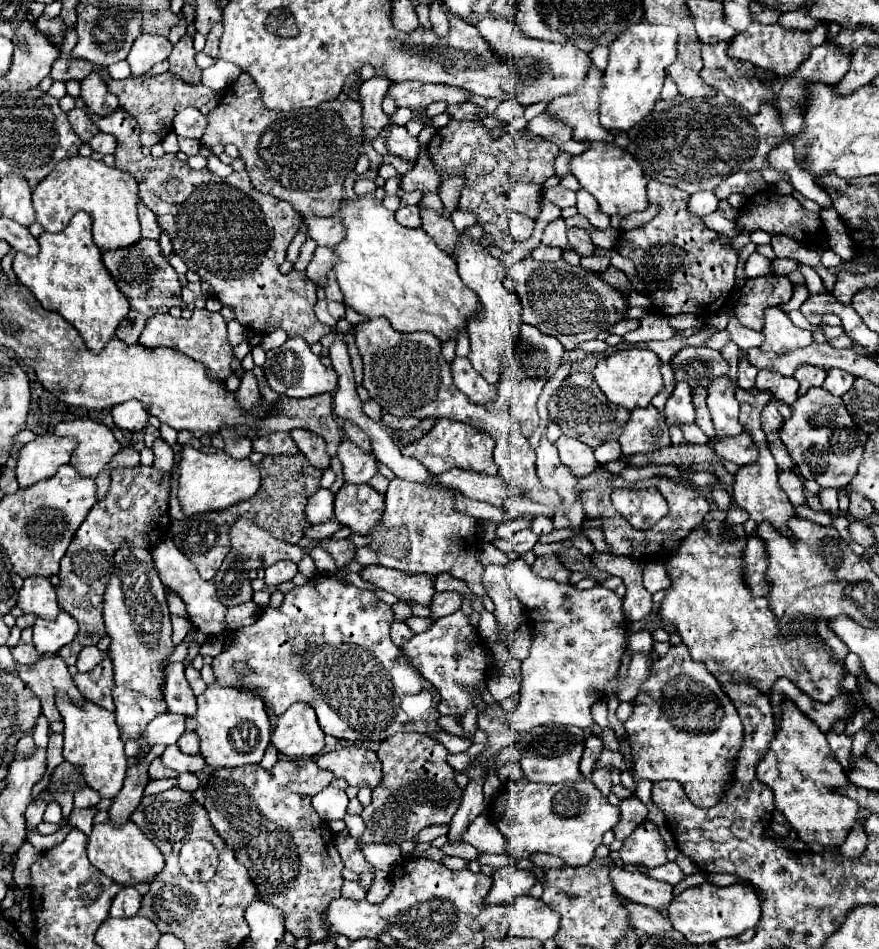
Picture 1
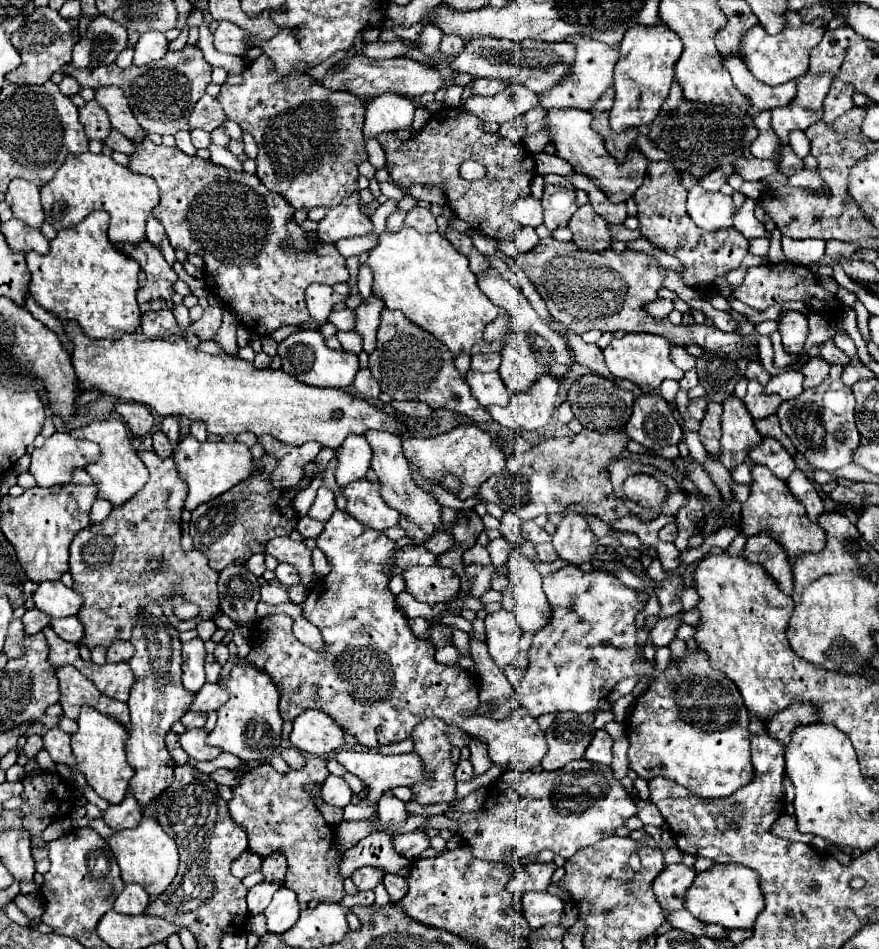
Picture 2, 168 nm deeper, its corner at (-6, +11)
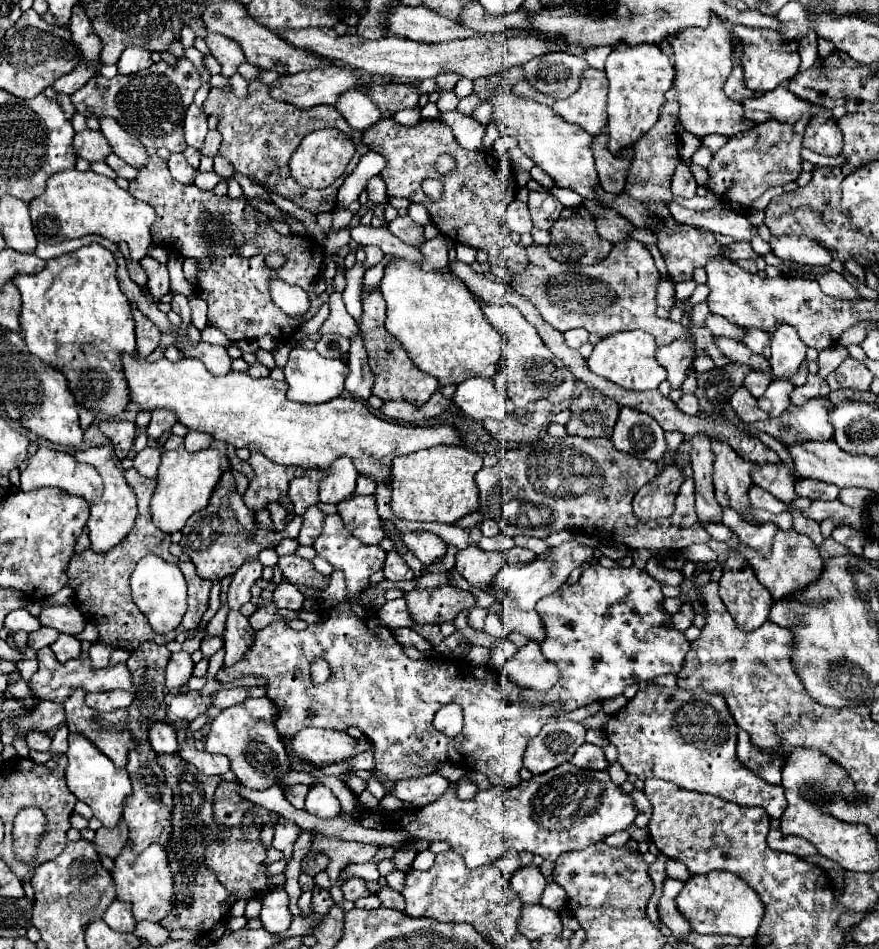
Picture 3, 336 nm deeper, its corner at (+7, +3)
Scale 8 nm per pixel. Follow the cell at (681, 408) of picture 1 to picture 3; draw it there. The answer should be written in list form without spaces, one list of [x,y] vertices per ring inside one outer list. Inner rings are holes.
[[[677,339],[665,347],[659,347],[657,361],[667,369],[667,381],[671,383],[671,389],[679,389],[685,381],[685,371],[693,361],[693,339]]]

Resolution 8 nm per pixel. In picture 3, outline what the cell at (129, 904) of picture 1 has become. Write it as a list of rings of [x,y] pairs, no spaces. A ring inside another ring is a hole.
[[[113,901],[103,915],[103,921],[119,933],[131,933],[135,929],[135,919],[131,915],[131,905],[123,901]]]

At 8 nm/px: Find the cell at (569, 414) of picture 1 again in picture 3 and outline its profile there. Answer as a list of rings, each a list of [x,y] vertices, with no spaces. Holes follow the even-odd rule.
[[[585,391],[571,403],[573,417],[567,423],[567,433],[579,437],[611,437],[619,409],[615,401],[599,391]]]

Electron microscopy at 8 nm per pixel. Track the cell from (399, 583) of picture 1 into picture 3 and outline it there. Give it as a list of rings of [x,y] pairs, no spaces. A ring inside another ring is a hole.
[[[441,585],[435,589],[413,589],[405,593],[405,599],[413,621],[419,625],[441,625],[455,621],[461,611],[469,611],[477,605],[477,599],[471,591],[463,591],[451,585]]]

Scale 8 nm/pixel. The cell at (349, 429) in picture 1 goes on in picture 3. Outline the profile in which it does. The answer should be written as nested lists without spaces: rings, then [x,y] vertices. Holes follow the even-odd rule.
[[[417,531],[417,533],[397,533],[405,545],[409,547],[409,551],[423,563],[423,565],[431,565],[437,563],[445,557],[447,545],[435,535],[435,533],[427,533],[427,531]]]

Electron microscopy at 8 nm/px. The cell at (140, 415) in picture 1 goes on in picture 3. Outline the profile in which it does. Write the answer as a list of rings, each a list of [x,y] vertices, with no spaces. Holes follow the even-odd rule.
[[[101,421],[99,429],[107,439],[111,439],[115,457],[125,459],[131,451],[133,439],[135,439],[135,425],[129,421]]]

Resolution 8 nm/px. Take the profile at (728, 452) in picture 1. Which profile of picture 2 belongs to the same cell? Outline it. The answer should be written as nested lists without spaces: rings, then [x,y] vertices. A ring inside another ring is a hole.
[[[762,439],[756,451],[750,451],[750,459],[758,465],[766,465],[776,477],[784,481],[796,469],[794,459],[788,455],[788,451],[784,451],[784,447],[776,439]]]

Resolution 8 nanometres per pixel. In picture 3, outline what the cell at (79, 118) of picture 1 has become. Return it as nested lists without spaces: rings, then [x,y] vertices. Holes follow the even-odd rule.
[[[85,129],[85,131],[77,133],[75,141],[73,141],[73,147],[77,151],[77,157],[87,159],[89,163],[105,161],[107,155],[113,153],[107,139],[101,135],[101,131],[91,131],[91,129]]]

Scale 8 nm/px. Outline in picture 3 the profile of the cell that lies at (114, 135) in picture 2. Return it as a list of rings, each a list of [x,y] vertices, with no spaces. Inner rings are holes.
[[[115,153],[107,157],[107,165],[109,165],[119,177],[123,177],[123,179],[127,179],[127,181],[133,181],[133,179],[137,177],[137,169],[133,169],[131,165],[127,165],[127,163],[125,163],[123,159],[119,159]]]

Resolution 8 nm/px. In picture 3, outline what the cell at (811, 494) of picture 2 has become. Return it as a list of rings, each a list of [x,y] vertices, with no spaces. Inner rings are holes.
[[[793,511],[793,529],[801,535],[807,535],[809,539],[813,539],[813,543],[817,543],[817,535],[819,535],[819,545],[823,543],[823,535],[819,531],[819,523],[817,521],[811,521],[811,519],[805,519],[801,515],[801,511]],[[813,535],[813,537],[811,537]]]

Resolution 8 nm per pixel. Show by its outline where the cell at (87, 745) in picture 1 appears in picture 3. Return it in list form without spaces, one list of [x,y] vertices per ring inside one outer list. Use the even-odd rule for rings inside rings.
[[[71,733],[69,735],[67,759],[69,759],[69,765],[67,765],[65,779],[67,779],[69,791],[79,801],[87,803],[93,809],[93,815],[103,823],[103,827],[113,829],[123,817],[125,799],[133,793],[127,771],[125,769],[117,769],[107,755],[97,751],[97,747],[89,739],[79,735],[79,733]]]

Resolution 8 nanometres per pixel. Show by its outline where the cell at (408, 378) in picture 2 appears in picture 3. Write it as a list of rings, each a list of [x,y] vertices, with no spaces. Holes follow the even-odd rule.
[[[379,289],[363,291],[361,295],[363,303],[363,315],[359,319],[359,329],[363,335],[363,345],[369,355],[369,365],[375,373],[375,385],[373,385],[373,395],[381,397],[383,401],[399,399],[399,401],[411,401],[415,405],[423,405],[429,401],[429,397],[437,391],[437,379],[419,371],[415,363],[409,359],[401,343],[385,329],[385,301],[379,293]]]

